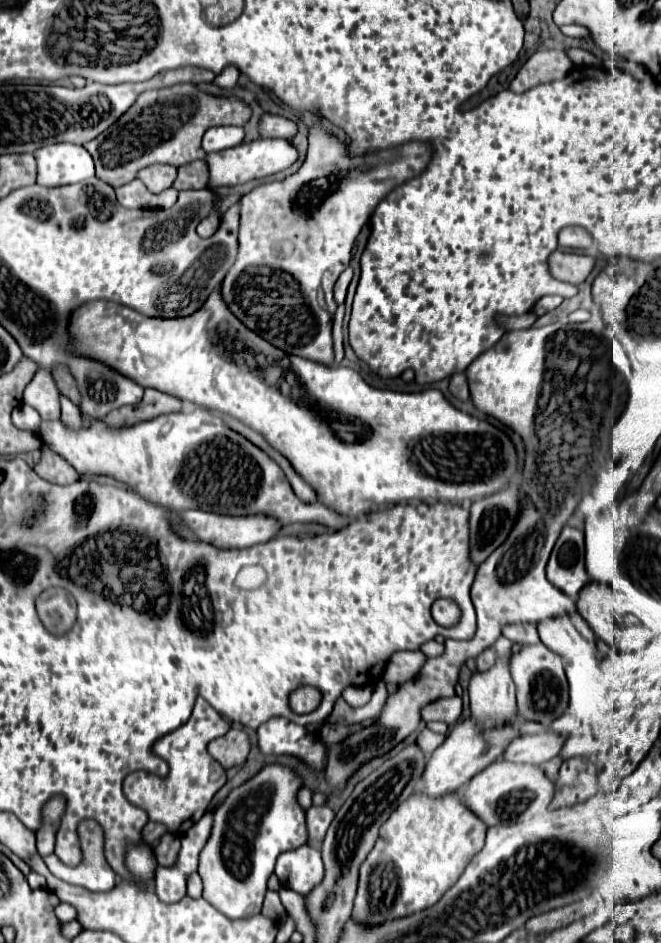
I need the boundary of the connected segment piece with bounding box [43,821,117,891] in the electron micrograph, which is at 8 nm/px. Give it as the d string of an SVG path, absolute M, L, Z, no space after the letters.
M83 821L79 825L79 840L83 847L83 861L77 867L67 867L55 855L45 857L45 865L55 877L89 891L111 891L117 875L107 863L103 851L104 836L97 821Z

